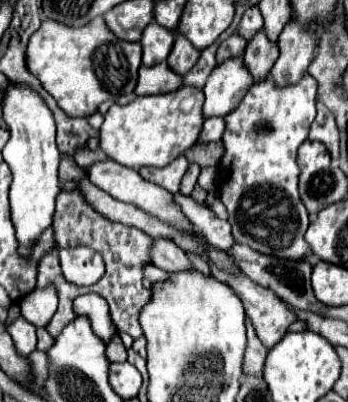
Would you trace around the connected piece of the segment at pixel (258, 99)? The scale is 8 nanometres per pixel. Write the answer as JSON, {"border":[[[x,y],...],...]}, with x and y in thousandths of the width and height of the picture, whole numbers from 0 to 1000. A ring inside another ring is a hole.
{"border":[[[894,184],[819,219],[802,219],[767,189],[721,214],[693,259],[647,289],[652,318],[641,333],[647,383],[629,418],[629,483],[652,512],[658,557],[687,607],[825,647],[859,647],[894,632],[871,592],[888,562],[888,532],[853,478],[853,368],[882,348],[888,313],[905,294],[905,244],[911,199]]]}

